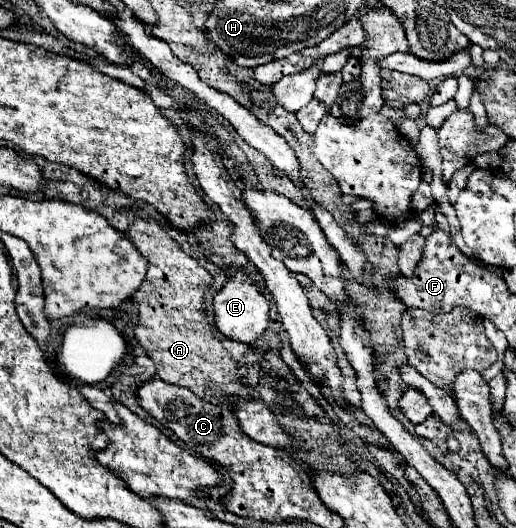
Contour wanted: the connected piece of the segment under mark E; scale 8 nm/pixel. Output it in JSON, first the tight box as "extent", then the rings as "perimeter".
{"extent":[213,269,271,343],"perimeter":[[[237,269],[233,277],[227,281],[227,285],[215,295],[215,307],[213,307],[215,325],[225,337],[231,337],[243,343],[255,343],[271,323],[269,309],[271,309],[271,303],[259,291],[259,285],[251,281],[245,269]]]}

